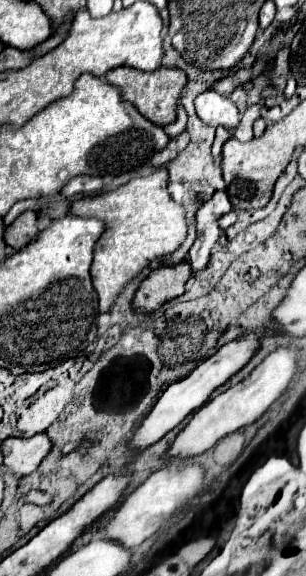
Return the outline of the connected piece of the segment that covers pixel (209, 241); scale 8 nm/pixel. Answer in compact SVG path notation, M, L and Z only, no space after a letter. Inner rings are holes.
M215 191L215 195L199 207L195 215L197 239L187 255L187 261L193 267L193 271L201 271L207 267L207 255L211 255L211 249L219 241L219 235L221 235L219 217L232 209L225 191Z

